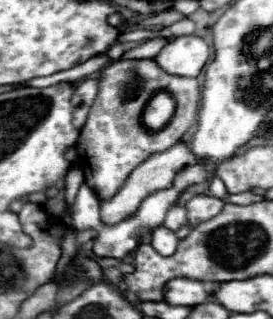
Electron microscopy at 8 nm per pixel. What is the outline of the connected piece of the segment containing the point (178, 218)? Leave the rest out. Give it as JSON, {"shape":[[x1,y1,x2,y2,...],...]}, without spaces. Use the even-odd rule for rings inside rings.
{"shape":[[174,205,174,207,166,213,164,225,166,225,170,231,178,231,182,225,186,225,186,209,180,207,180,205]]}

